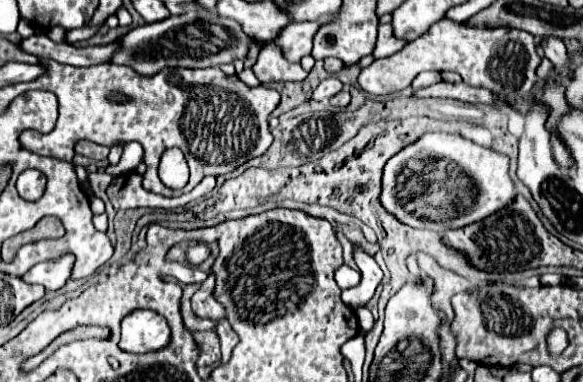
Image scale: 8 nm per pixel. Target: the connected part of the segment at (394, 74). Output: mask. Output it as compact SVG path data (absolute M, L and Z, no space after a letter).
M453 20L435 22L423 36L409 42L401 52L379 58L371 66L363 68L359 76L359 84L369 94L389 94L395 90L403 90L411 86L413 78L425 70L453 70L461 74L463 82L471 86L483 86L495 94L513 94L517 90L531 90L537 82L535 70L541 64L537 42L531 34L515 28L469 28L465 24Z

